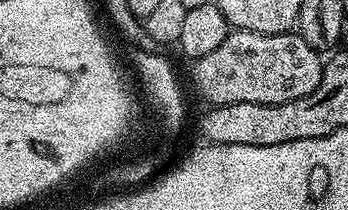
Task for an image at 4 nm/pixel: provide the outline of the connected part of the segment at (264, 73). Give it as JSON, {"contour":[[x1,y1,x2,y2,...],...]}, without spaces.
{"contour":[[230,31,227,38,211,54,192,61,193,84,197,92,206,100,206,105,234,104,235,102,255,102,256,104,282,104,295,98,303,98,321,84,323,56,312,48,296,31,279,34,259,34,258,32]]}

